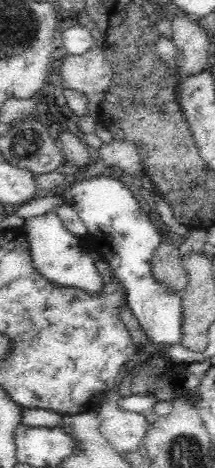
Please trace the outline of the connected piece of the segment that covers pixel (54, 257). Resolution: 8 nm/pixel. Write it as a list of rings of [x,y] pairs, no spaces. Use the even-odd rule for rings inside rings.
[[[55,211],[28,218],[23,226],[28,237],[33,265],[45,279],[65,287],[88,291],[91,295],[99,293],[99,289],[103,287],[103,280],[91,260],[89,251],[83,247],[83,241],[79,237],[71,234],[63,226],[63,220]]]

